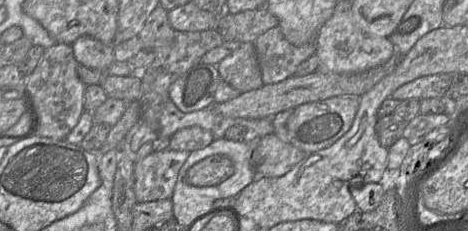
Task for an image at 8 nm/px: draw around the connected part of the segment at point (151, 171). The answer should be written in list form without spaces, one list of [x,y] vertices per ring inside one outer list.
[[[169,149],[153,151],[134,164],[137,202],[171,199],[179,171],[190,152]]]

